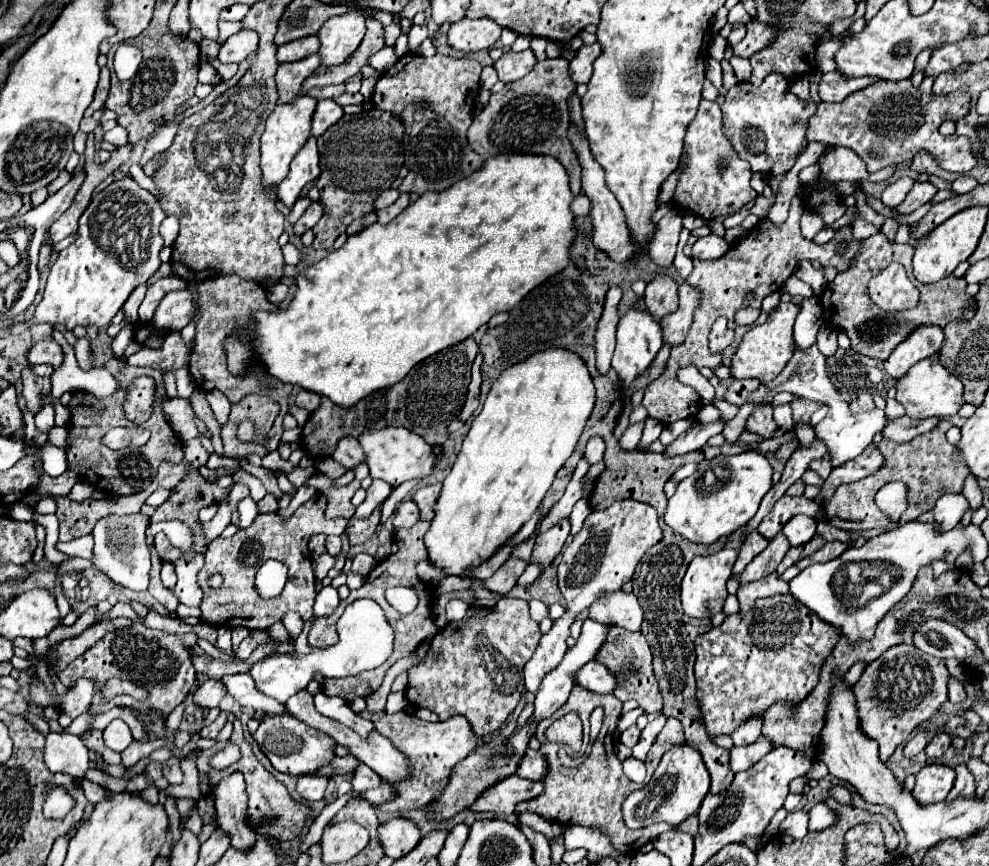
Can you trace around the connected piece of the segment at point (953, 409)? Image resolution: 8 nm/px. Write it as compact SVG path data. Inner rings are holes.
M931 355L929 359L921 359L909 369L909 375L903 375L895 383L897 401L905 407L911 419L927 419L927 417L953 417L959 413L963 405L963 387L961 381L951 375L939 361L939 355Z

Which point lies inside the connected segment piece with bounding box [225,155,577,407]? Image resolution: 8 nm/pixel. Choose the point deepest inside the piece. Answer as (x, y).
(393, 295)

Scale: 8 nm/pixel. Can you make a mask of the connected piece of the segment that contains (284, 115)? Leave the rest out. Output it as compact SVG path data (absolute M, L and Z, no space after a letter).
M301 95L293 103L285 103L285 105L279 103L269 115L265 133L261 135L261 171L263 171L265 187L279 185L287 177L289 163L311 135L311 119L315 113L315 105L317 105L315 97Z

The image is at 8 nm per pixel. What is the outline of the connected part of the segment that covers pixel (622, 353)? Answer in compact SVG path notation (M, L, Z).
M635 309L627 311L617 325L617 349L611 363L611 367L617 371L619 381L623 385L631 385L639 375L643 375L651 367L661 345L663 345L661 325L655 321L655 317L649 315L647 311L635 311Z

